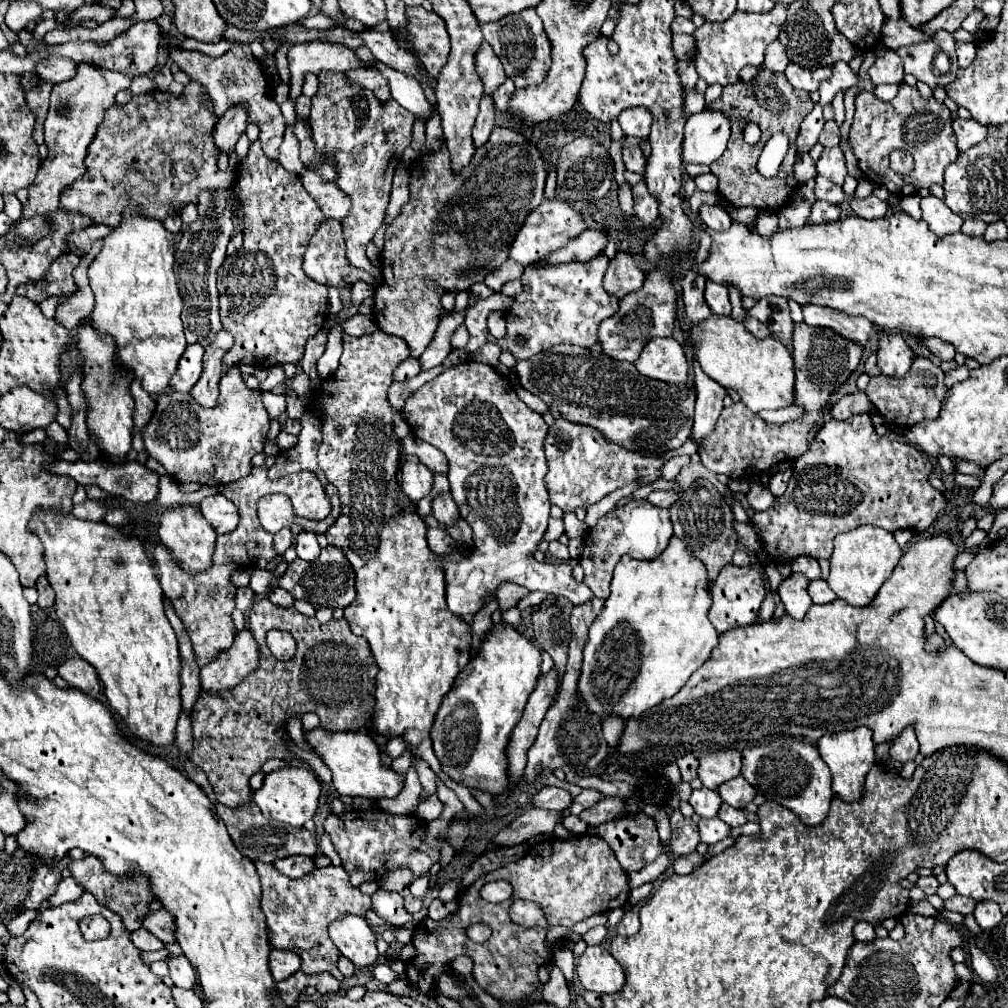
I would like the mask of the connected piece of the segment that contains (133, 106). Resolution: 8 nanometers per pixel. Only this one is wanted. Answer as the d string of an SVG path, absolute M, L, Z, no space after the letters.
M191 81L181 97L153 89L145 95L135 95L125 105L113 103L105 111L105 119L99 125L99 131L91 147L87 149L85 177L75 181L71 187L63 189L61 203L71 211L81 211L89 215L95 223L117 227L123 221L125 207L129 205L137 207L139 215L143 217L163 221L171 215L177 215L183 205L195 203L199 191L233 185L235 173L221 171L217 167L217 147L213 145L213 129L217 117L213 111L207 111L207 107L203 107L201 99L205 95L207 95L205 87Z

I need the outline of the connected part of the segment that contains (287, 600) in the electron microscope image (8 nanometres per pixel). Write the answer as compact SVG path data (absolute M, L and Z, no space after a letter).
M275 587L271 593L269 593L269 601L277 607L291 607L293 605L293 597L287 595L287 591L283 591L281 587Z

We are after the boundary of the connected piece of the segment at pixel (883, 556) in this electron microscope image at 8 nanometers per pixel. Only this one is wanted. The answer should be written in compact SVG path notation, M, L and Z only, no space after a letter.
M863 525L849 533L835 537L835 549L829 559L831 563L831 575L827 579L827 585L833 589L833 593L847 601L853 607L865 607L869 605L879 587L889 579L893 573L893 567L901 559L901 547L895 543L893 535L889 531L883 531L875 525Z

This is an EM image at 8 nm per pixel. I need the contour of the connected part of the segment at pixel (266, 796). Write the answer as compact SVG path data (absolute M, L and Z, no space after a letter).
M283 767L265 775L263 787L255 791L253 801L259 805L261 813L267 815L267 819L275 819L293 827L303 827L305 821L313 819L317 811L319 795L321 795L321 783L313 775L313 771L303 767Z

